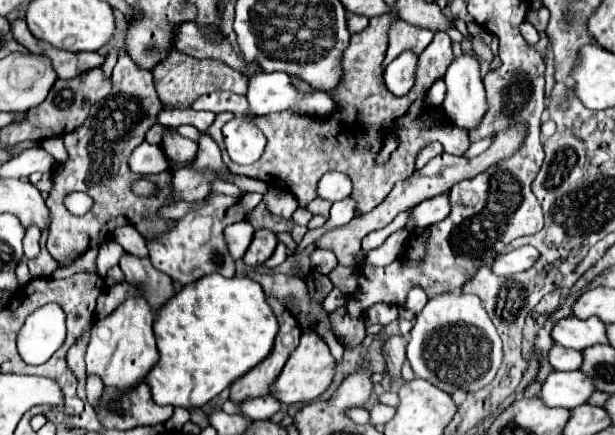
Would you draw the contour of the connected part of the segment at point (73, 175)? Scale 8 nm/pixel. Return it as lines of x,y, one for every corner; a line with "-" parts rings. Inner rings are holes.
119,54
111,82
111,94
105,100
93,104
85,124
63,136
71,160
67,164
59,164
53,172
53,188
47,198
47,208
53,214
47,250
55,260
67,266
72,263
77,252
93,248
93,242
99,242
101,234
105,238
111,238
111,234
121,226
133,226
146,239
152,239
158,237
161,232
167,232
175,224
175,220
167,220
157,214
161,206
174,204
171,185
173,172
166,170
145,176
157,184
157,194
151,200
139,198
131,192
131,182
141,178
141,175
129,170
129,154
137,144
145,140
147,130
157,122
157,114
163,110
163,102
159,100
153,86
153,74
151,70
139,68
127,54
-
75,190
87,192
95,200
91,212
81,218
75,218
63,204
63,198
-
143,216
147,216
149,222
145,222

